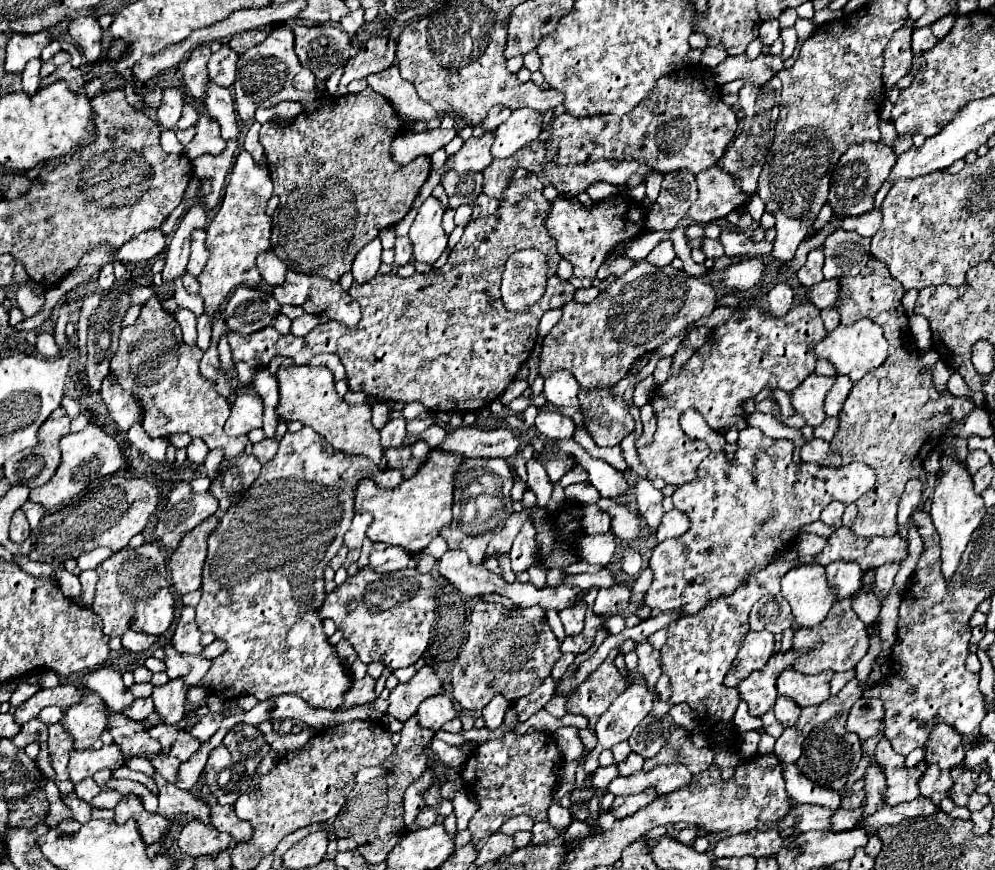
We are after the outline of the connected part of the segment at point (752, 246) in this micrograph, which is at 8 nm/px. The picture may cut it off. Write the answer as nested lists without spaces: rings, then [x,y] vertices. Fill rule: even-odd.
[[[723,227],[721,237],[719,237],[723,249],[727,255],[769,255],[773,251],[773,245],[767,241],[753,243],[745,231],[739,231],[735,227]]]

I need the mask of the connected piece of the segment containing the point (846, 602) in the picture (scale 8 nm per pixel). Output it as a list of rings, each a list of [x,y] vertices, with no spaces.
[[[869,569],[863,573],[863,587],[851,597],[851,599],[841,599],[831,607],[831,613],[825,617],[825,621],[821,621],[817,627],[811,629],[797,629],[795,637],[793,637],[793,649],[799,649],[803,655],[793,663],[793,667],[801,673],[821,673],[825,669],[833,669],[833,671],[849,671],[853,669],[859,659],[867,653],[869,649],[869,635],[867,635],[867,627],[865,623],[857,617],[857,613],[853,611],[853,601],[857,595],[861,593],[869,593],[873,589],[873,581],[875,581],[875,571]]]

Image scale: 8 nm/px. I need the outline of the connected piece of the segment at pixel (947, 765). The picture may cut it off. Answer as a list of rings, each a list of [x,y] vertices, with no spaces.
[[[939,723],[933,727],[931,737],[925,747],[927,763],[937,763],[941,769],[953,769],[963,763],[965,747],[963,737],[951,729],[951,725]]]

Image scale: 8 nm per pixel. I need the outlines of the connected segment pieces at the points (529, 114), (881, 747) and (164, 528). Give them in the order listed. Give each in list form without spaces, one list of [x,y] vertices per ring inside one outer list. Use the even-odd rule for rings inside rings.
[[[515,109],[511,117],[495,129],[491,145],[493,159],[507,159],[517,149],[535,141],[541,133],[541,115],[533,109]]]
[[[887,739],[879,741],[875,757],[877,757],[877,765],[883,769],[887,777],[887,785],[889,785],[885,795],[887,805],[897,805],[919,797],[917,783],[919,777],[923,777],[923,773],[917,767],[905,767],[903,757],[891,749],[891,743]]]
[[[179,483],[171,491],[165,507],[159,513],[153,539],[161,547],[175,551],[181,539],[203,519],[211,517],[217,509],[219,509],[219,501],[215,501],[211,493],[197,495],[191,491],[189,483]]]

